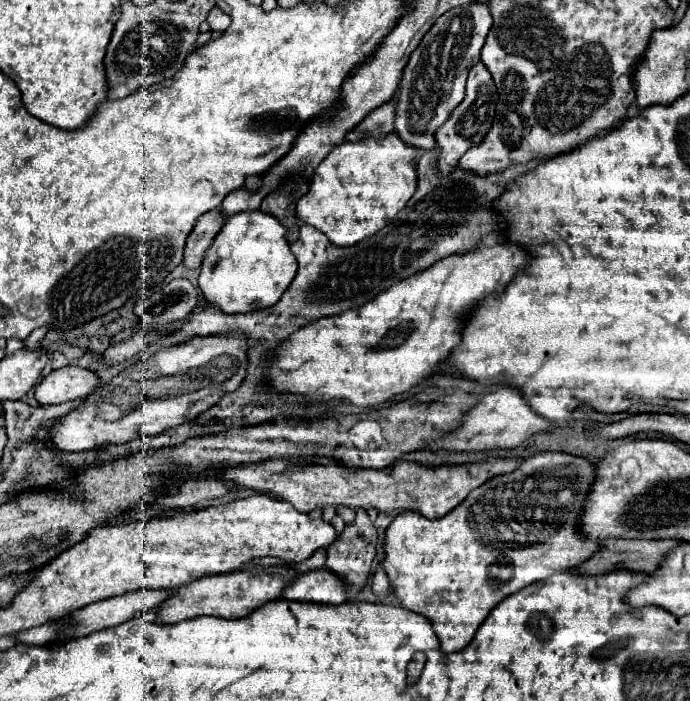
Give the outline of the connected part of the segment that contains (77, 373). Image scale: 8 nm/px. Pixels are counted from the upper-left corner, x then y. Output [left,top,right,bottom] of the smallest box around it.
[34,365,100,405]

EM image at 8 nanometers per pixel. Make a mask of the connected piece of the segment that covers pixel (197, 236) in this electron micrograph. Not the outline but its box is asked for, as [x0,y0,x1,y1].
[182,209,224,269]

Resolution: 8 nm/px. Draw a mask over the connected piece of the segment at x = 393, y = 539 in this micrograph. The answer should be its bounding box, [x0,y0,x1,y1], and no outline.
[382,451,602,653]

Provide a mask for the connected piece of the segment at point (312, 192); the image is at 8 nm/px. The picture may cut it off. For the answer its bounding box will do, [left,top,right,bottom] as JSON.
[296,133,420,247]

